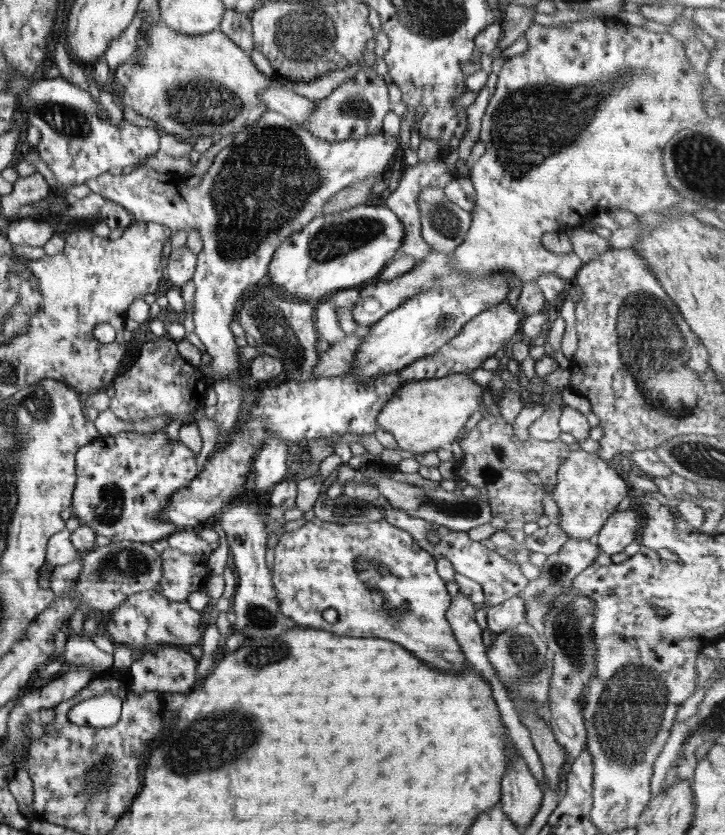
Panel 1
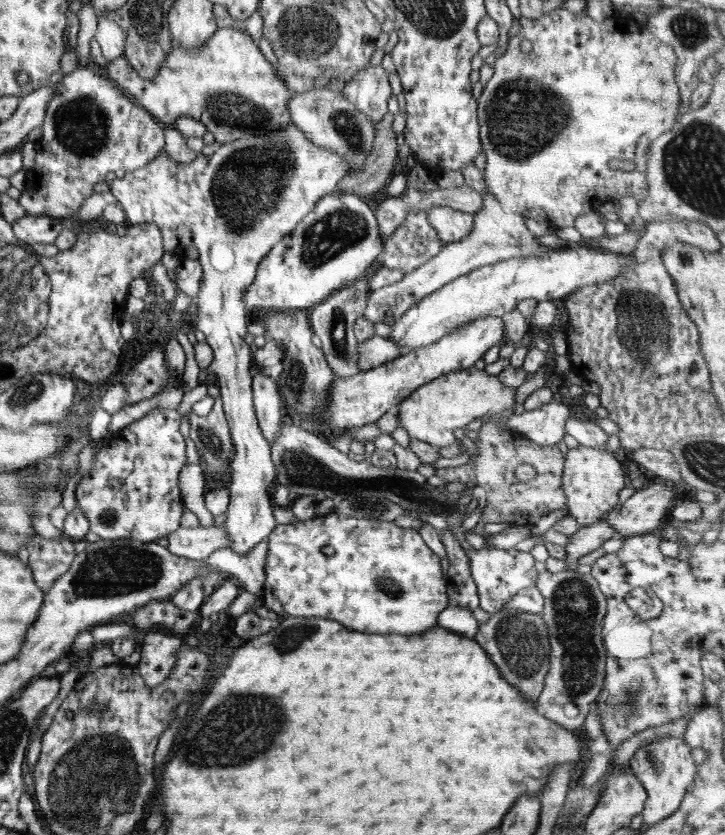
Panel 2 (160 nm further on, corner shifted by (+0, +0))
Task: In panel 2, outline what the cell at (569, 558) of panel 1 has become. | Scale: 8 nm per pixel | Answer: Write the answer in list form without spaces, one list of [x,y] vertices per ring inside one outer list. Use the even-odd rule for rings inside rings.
[[[606,516],[594,524],[589,524],[569,537],[568,544],[564,547],[566,551],[565,560],[570,567],[567,570],[576,570],[579,565],[576,561],[581,556],[602,548],[602,544],[609,538],[617,537],[617,530],[608,522]]]

